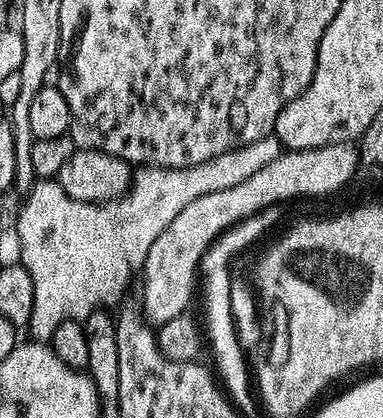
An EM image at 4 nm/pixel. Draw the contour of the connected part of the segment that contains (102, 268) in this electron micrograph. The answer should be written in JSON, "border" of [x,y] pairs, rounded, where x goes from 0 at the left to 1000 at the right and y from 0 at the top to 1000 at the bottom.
{"border":[[[718,321],[674,330],[674,340],[653,340],[642,349],[621,349],[611,359],[601,359],[590,368],[569,368],[569,378],[559,378],[548,388],[527,388],[517,397],[496,397],[493,402],[392,402],[368,400],[352,414],[342,435],[342,447],[321,469],[305,478],[287,478],[272,486],[227,488],[225,481],[196,481],[193,474],[175,469],[162,445],[144,428],[97,431],[86,440],[84,452],[60,471],[63,490],[52,498],[52,519],[42,526],[42,555],[52,562],[52,612],[50,629],[60,632],[68,646],[78,646],[78,675],[89,675],[89,742],[78,751],[78,770],[70,792],[84,794],[81,811],[94,818],[133,816],[141,789],[151,789],[151,780],[175,766],[219,768],[235,749],[269,739],[274,732],[311,730],[326,715],[324,696],[334,689],[334,677],[345,670],[345,658],[358,658],[360,644],[373,634],[381,608],[392,598],[392,589],[402,589],[402,569],[413,569],[413,560],[423,560],[423,550],[433,550],[433,541],[444,541],[444,531],[454,531],[454,512],[465,512],[465,502],[475,502],[475,493],[488,493],[493,483],[507,483],[507,474],[527,474],[527,464],[559,464],[559,455],[590,455],[598,445],[621,445],[621,435],[632,435],[640,426],[653,426],[653,416],[663,416],[671,407],[684,407],[684,397],[697,397],[702,388],[715,388],[715,378],[726,378],[736,368],[736,347],[731,333]]]}

